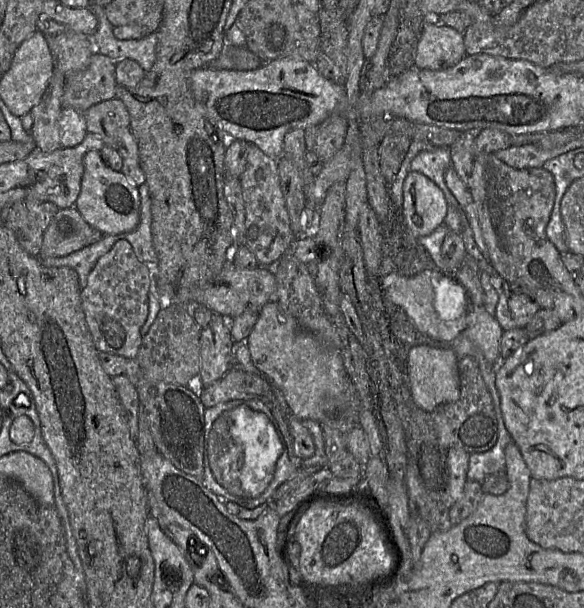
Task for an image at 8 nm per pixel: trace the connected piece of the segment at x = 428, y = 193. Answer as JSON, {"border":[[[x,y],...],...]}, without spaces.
{"border":[[[411,170],[404,183],[402,212],[406,227],[419,239],[444,223],[448,202],[443,190],[431,178]]]}

